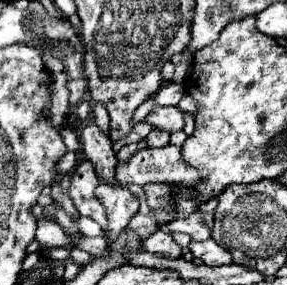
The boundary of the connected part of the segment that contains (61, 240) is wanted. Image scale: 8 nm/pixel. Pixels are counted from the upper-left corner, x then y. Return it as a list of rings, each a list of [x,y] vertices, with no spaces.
[[[41,209],[35,217],[39,221],[39,231],[37,231],[35,239],[41,243],[41,247],[49,249],[49,247],[69,247],[71,245],[71,239],[55,221],[43,221]]]

